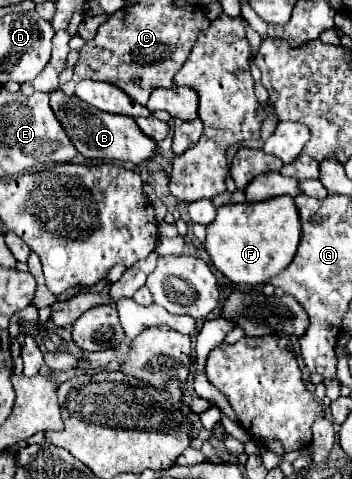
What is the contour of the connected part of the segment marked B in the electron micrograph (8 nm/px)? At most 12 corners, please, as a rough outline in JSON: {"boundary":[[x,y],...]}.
{"boundary":[[51,91],[51,109],[87,159],[157,155],[133,117]]}

